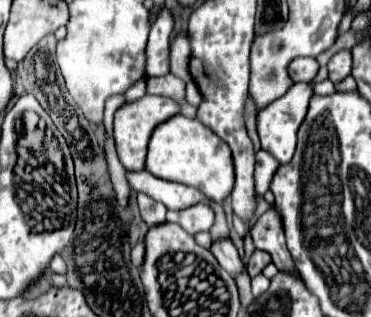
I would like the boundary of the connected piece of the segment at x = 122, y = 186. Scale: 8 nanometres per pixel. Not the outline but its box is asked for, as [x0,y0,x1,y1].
[104,134,130,206]

